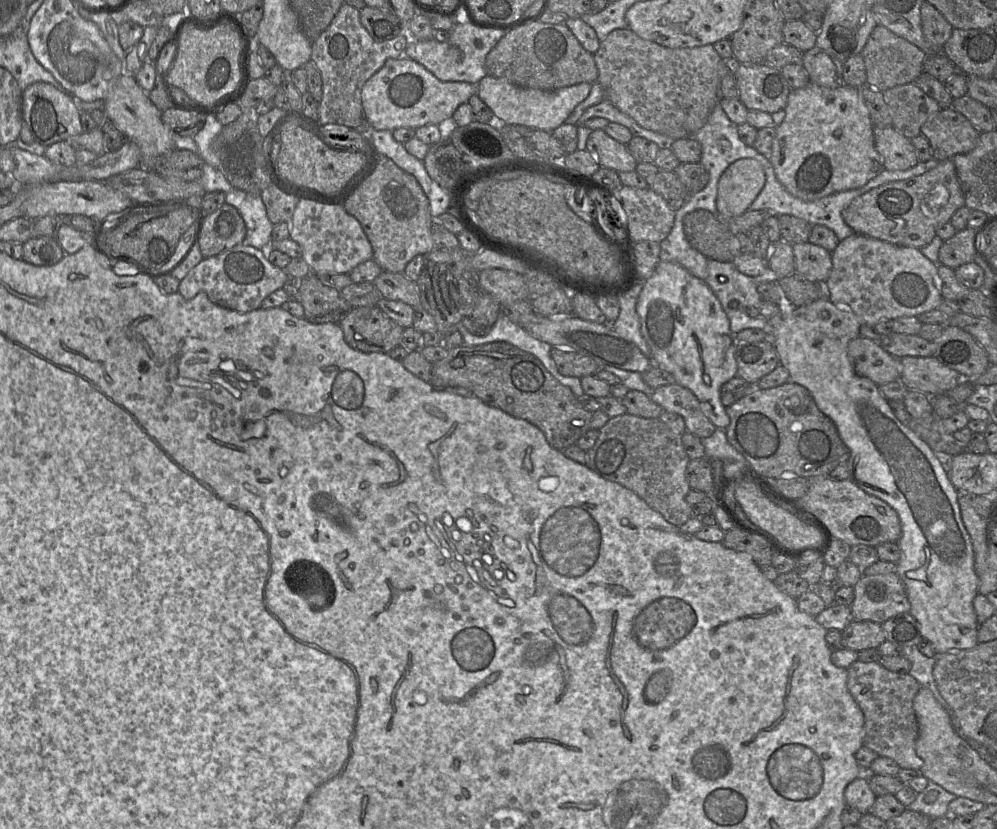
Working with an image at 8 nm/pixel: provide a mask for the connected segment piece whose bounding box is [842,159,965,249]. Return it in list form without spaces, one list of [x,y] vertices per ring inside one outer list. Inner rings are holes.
[[[952,159],[939,161],[933,169],[904,180],[891,181],[854,198],[842,211],[845,223],[856,234],[888,243],[922,248],[936,236],[936,230],[950,221],[965,199]]]

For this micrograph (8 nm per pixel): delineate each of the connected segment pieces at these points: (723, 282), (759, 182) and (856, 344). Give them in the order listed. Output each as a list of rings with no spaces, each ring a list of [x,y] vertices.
[[[708,259],[707,268],[705,282],[721,302],[732,333],[748,328],[769,330],[766,318],[752,318],[747,313],[749,307],[759,308],[763,301],[757,290],[758,279],[741,273],[733,262]]]
[[[742,158],[721,175],[717,192],[717,217],[720,220],[740,216],[750,209],[765,186],[762,165],[755,159]]]
[[[858,336],[846,341],[855,372],[878,386],[900,378],[900,360],[875,341]]]

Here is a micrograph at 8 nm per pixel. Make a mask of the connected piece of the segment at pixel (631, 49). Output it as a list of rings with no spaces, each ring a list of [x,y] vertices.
[[[629,28],[615,29],[593,54],[598,69],[597,82],[604,89],[604,99],[634,119],[641,127],[673,140],[693,137],[707,122],[719,101],[720,68],[724,60],[713,45],[673,49],[642,39]]]

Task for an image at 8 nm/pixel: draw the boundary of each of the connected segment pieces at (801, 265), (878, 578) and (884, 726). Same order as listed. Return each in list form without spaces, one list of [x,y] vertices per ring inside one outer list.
[[[806,243],[793,245],[795,271],[809,280],[825,282],[832,269],[831,252],[821,246]]]
[[[897,573],[863,575],[853,590],[850,610],[854,620],[883,624],[910,611],[904,584]]]
[[[857,660],[847,672],[848,691],[864,714],[863,746],[880,757],[892,759],[901,769],[920,771],[923,761],[915,750],[919,726],[913,700],[922,686],[909,674],[889,671],[878,662],[865,663]]]

